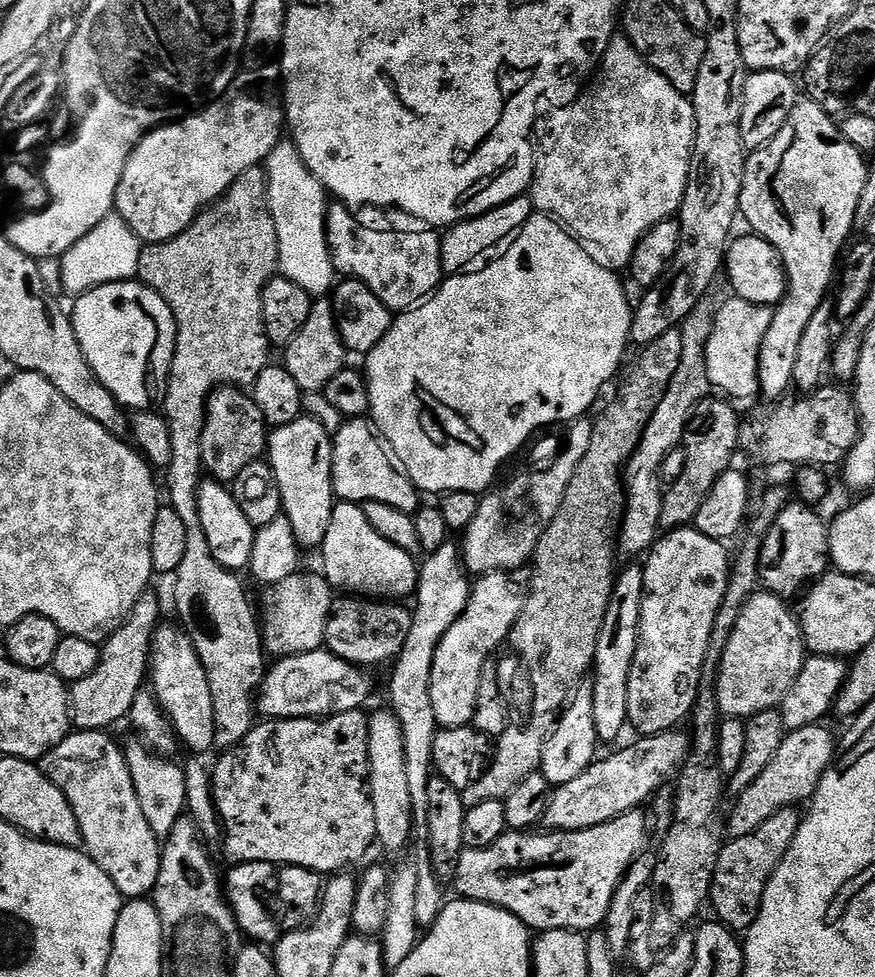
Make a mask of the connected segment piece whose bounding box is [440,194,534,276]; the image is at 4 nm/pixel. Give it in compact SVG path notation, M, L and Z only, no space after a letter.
M525 194L472 220L451 225L443 233L440 242L445 273L448 276L478 274L478 270L486 270L491 264L498 262L498 258L502 258L506 250L510 250L510 246L516 241L517 232L522 230L522 226L526 226L533 214L532 197Z

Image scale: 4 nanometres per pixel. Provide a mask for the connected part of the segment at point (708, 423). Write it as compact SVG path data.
M705 398L696 405L696 413L684 432L682 447L686 454L686 470L682 470L682 478L667 485L660 515L660 526L664 532L687 528L695 521L698 510L702 510L702 502L706 502L706 496L714 490L714 482L733 467L732 455L740 448L742 419L727 399L712 399Z

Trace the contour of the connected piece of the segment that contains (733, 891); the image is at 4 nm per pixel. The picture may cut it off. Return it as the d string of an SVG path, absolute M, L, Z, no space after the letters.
M793 806L778 810L754 834L746 834L746 838L729 839L718 858L718 866L714 870L710 908L716 911L715 919L737 934L747 933L760 913L762 898L766 894L766 886L774 874L774 870L782 862L786 850L794 842L794 834L798 834L798 826L802 819L799 807Z

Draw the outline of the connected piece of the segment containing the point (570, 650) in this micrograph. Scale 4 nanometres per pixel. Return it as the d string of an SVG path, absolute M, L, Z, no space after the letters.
M671 328L666 334L662 334L662 338L654 338L654 342L643 345L641 352L644 353L637 358L636 365L629 370L628 377L620 388L620 397L600 417L595 417L590 450L586 450L586 458L578 462L578 470L574 470L574 478L570 478L570 486L566 486L566 494L562 498L558 514L554 514L536 543L534 559L530 564L532 589L527 589L524 609L518 622L512 627L510 644L516 647L517 654L524 659L524 664L528 667L527 679L539 692L539 703L536 703L535 709L537 719L548 718L549 713L558 706L564 708L585 677L593 671L598 634L602 634L602 622L606 622L606 606L610 606L618 575L614 529L617 527L618 517L623 513L626 499L622 469L634 454L638 442L642 442L642 434L650 418L654 418L654 410L658 410L658 402L662 402L670 386L670 378L674 378L682 362L682 334L679 328Z

